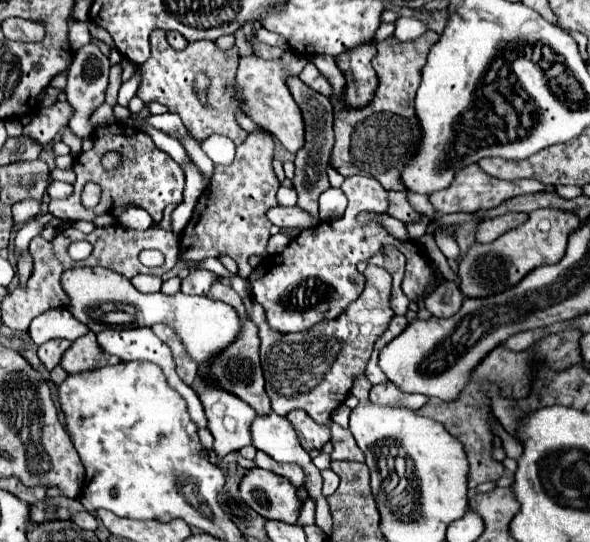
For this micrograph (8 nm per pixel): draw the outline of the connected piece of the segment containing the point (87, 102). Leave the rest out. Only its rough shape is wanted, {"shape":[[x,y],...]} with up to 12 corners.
{"shape":[[98,45],[80,47],[68,69],[70,127],[92,135],[110,63]]}

